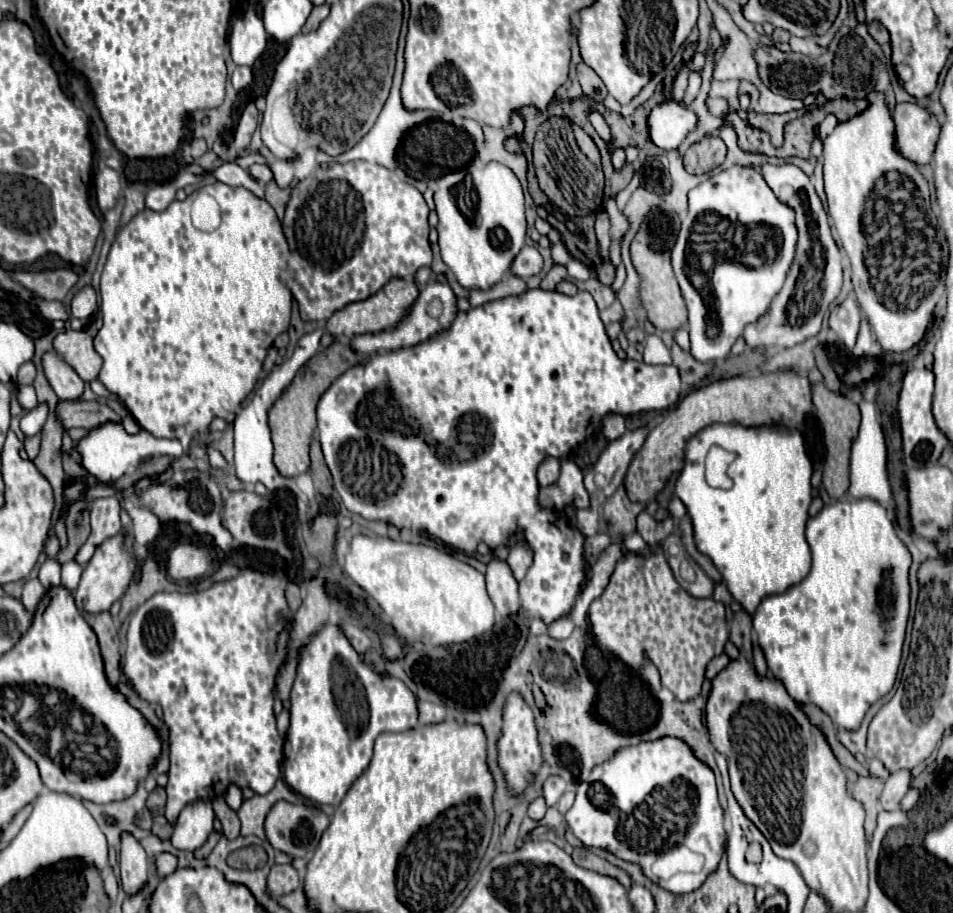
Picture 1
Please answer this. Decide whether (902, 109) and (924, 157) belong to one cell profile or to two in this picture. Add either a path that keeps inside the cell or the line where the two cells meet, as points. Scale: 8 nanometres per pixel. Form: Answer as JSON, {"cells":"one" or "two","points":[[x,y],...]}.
{"cells":"one","points":[[905,135]]}

